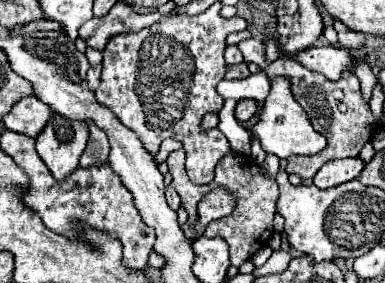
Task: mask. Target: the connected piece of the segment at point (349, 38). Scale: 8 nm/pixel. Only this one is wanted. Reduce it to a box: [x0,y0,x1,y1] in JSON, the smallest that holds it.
[334,20,364,50]

